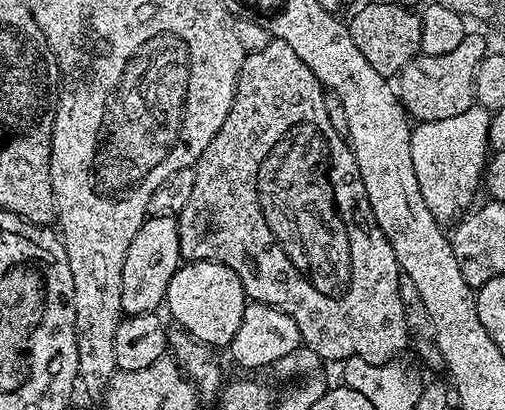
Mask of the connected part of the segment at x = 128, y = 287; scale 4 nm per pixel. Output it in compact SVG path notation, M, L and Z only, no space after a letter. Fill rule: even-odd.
M153 214L146 217L145 223L135 232L135 240L127 247L127 260L123 260L123 296L121 313L152 314L165 300L165 293L171 284L171 276L182 265L179 248L179 228L172 214Z

